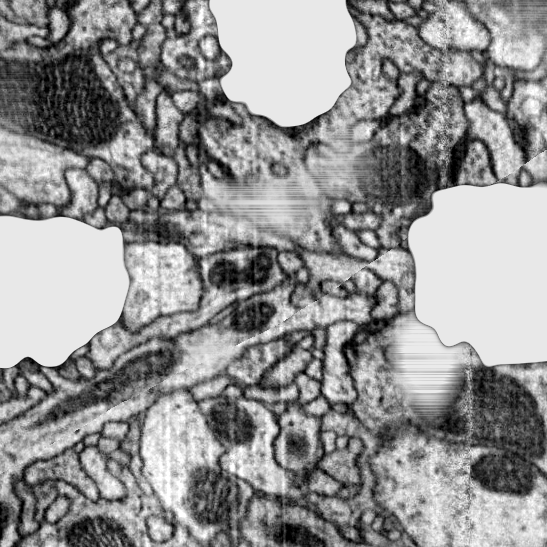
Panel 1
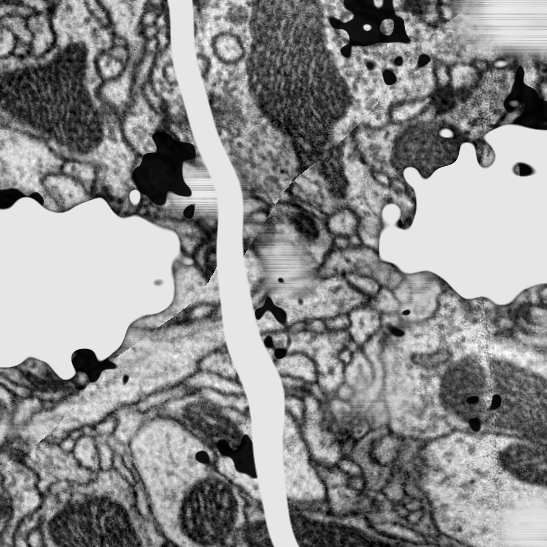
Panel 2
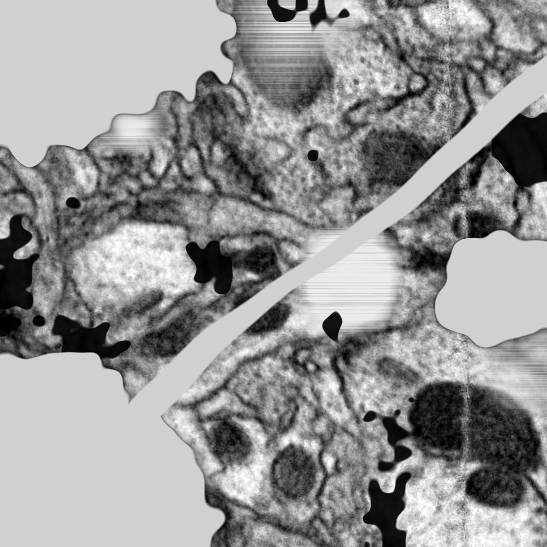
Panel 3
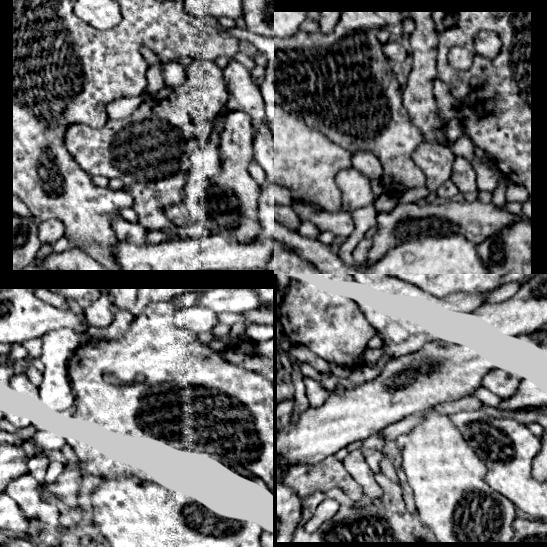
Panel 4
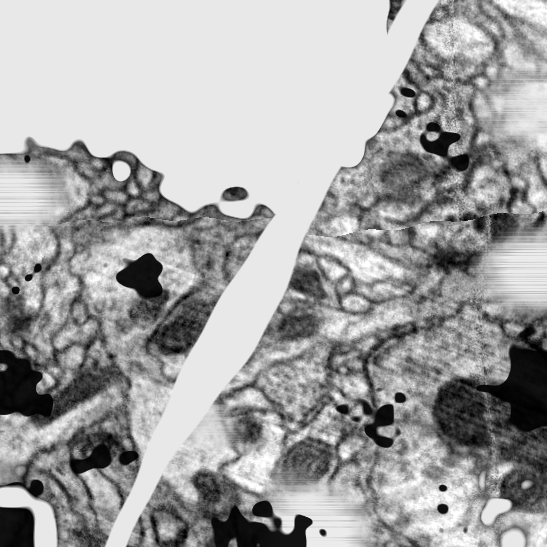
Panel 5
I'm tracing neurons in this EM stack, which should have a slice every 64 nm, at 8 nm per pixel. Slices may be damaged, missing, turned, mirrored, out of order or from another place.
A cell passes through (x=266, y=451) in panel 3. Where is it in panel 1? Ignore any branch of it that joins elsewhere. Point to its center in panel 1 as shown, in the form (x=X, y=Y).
(x=247, y=429)

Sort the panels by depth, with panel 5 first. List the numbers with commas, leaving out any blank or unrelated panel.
5, 3, 1, 4, 2

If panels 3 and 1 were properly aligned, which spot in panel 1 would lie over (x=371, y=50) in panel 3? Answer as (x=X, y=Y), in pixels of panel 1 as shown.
(x=368, y=68)

